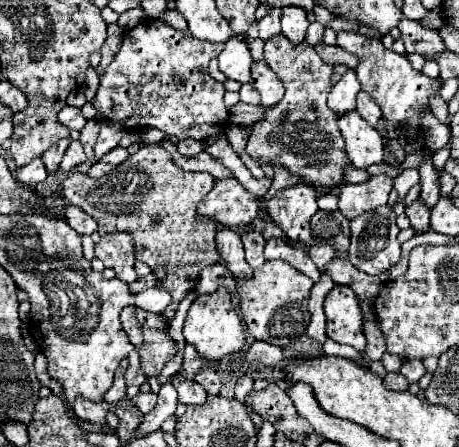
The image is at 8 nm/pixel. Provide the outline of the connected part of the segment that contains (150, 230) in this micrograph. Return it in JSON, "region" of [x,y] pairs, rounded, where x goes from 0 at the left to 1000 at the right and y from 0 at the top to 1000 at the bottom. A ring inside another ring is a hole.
{"region":[[[329,322],[307,327],[298,345],[281,349],[224,398],[207,403],[159,385],[137,403],[137,438],[150,456],[207,488],[220,528],[277,519],[290,532],[294,582],[325,591],[342,617],[342,635],[373,649],[377,676],[355,698],[355,711],[373,720],[386,680],[425,644],[442,595],[481,577],[468,550],[468,492],[429,479],[429,456],[460,430],[464,412],[468,398],[455,385],[403,385],[373,362],[351,327]]]}

